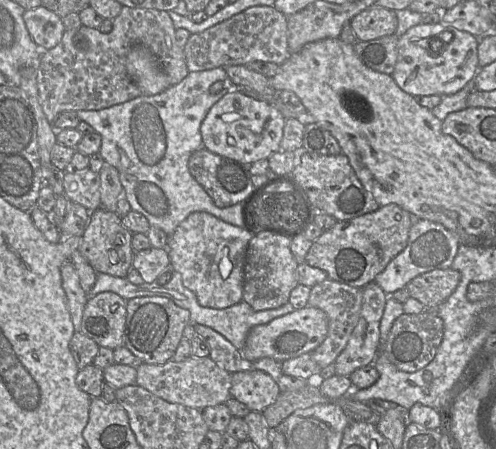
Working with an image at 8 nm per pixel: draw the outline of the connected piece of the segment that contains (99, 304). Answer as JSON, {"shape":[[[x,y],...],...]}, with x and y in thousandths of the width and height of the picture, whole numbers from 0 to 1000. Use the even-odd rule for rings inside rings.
{"shape":[[[224,648],[179,659],[159,737],[204,773],[230,780],[248,771],[254,673],[256,668]]]}

